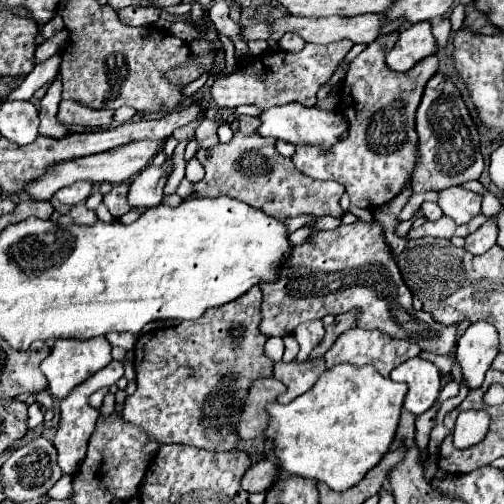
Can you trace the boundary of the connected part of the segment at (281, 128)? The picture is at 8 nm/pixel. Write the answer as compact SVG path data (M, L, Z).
M287 103L281 107L271 107L267 111L263 111L257 119L259 119L259 127L257 133L263 137L273 137L273 139L283 139L295 145L303 145L303 143L319 143L325 147L331 147L335 141L339 141L339 137L347 131L347 121L339 111L321 111L317 107L305 107L305 105L295 105L295 103Z

